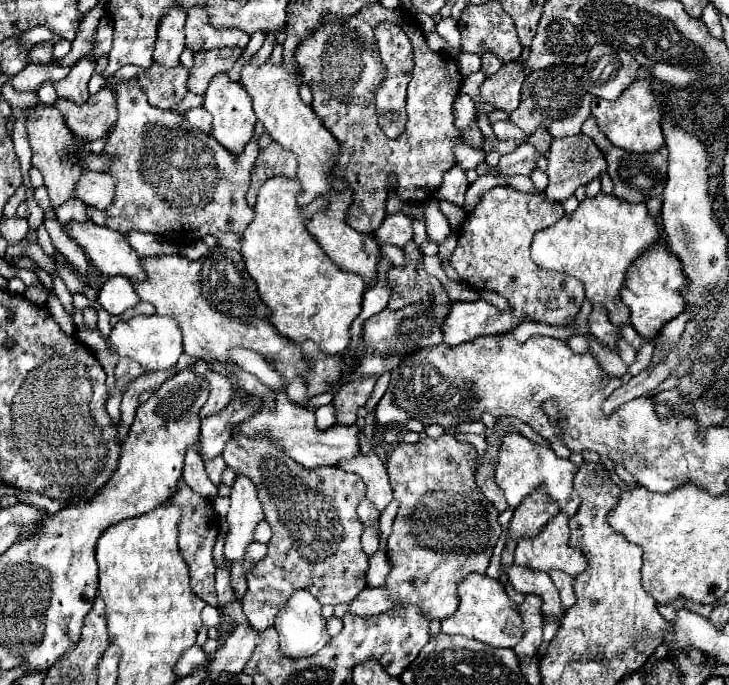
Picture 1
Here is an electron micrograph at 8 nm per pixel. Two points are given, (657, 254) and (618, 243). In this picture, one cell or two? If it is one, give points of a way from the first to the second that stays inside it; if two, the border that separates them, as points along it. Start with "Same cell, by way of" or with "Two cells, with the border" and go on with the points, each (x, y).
Two cells, with the border (629, 323), (630, 310), (620, 297), (620, 289), (626, 280), (628, 267), (648, 247), (651, 247), (659, 240)

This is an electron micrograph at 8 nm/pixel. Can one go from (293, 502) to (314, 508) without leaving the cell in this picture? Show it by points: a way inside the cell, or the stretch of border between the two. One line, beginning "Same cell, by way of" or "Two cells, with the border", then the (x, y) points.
Same cell, by way of (304, 503)

